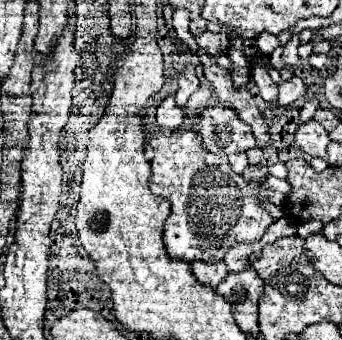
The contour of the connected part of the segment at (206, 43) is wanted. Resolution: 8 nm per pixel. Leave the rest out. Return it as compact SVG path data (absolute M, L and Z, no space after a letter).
M205 31L204 33L197 35L195 37L200 48L206 49L209 55L214 55L218 52L220 45L218 42L221 42L220 34L213 33L210 31Z

